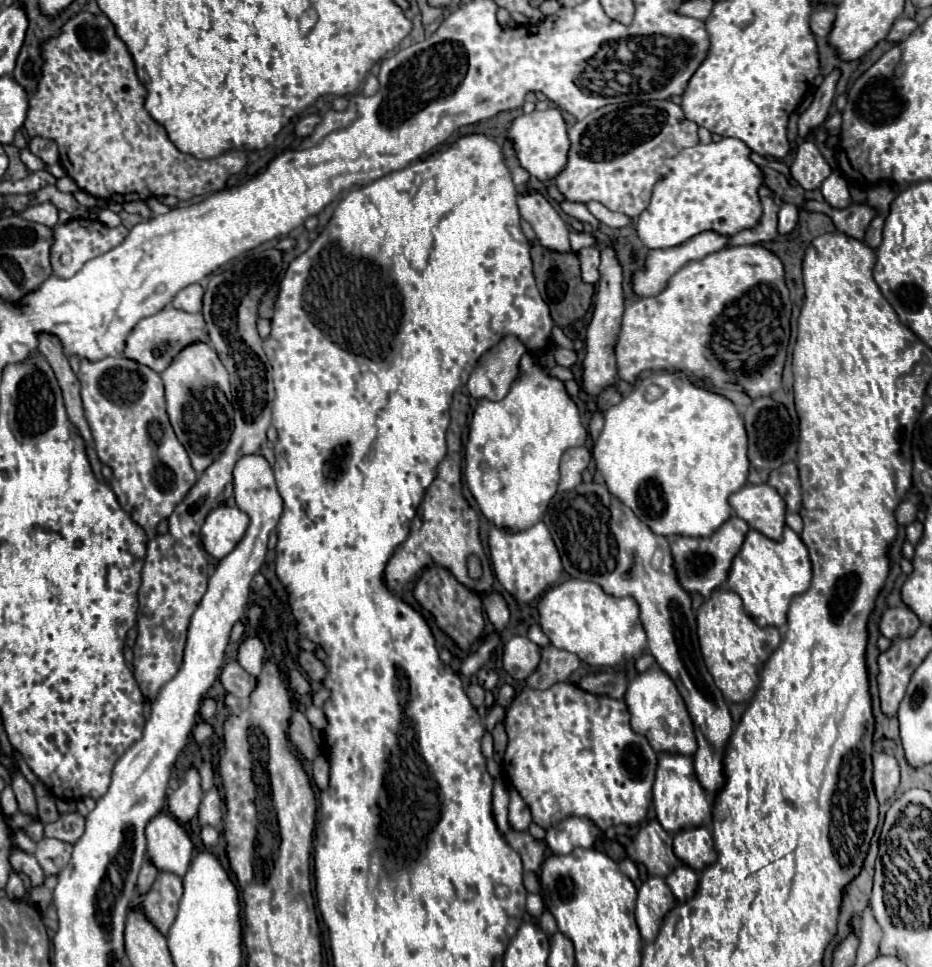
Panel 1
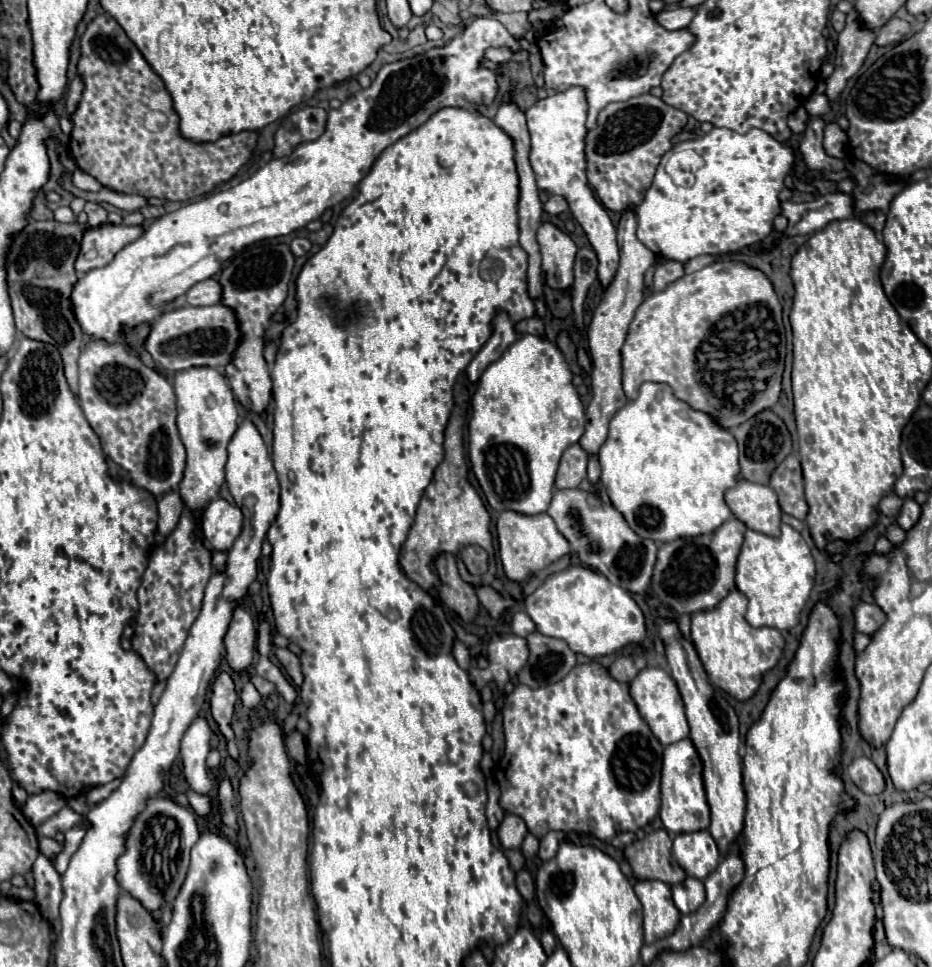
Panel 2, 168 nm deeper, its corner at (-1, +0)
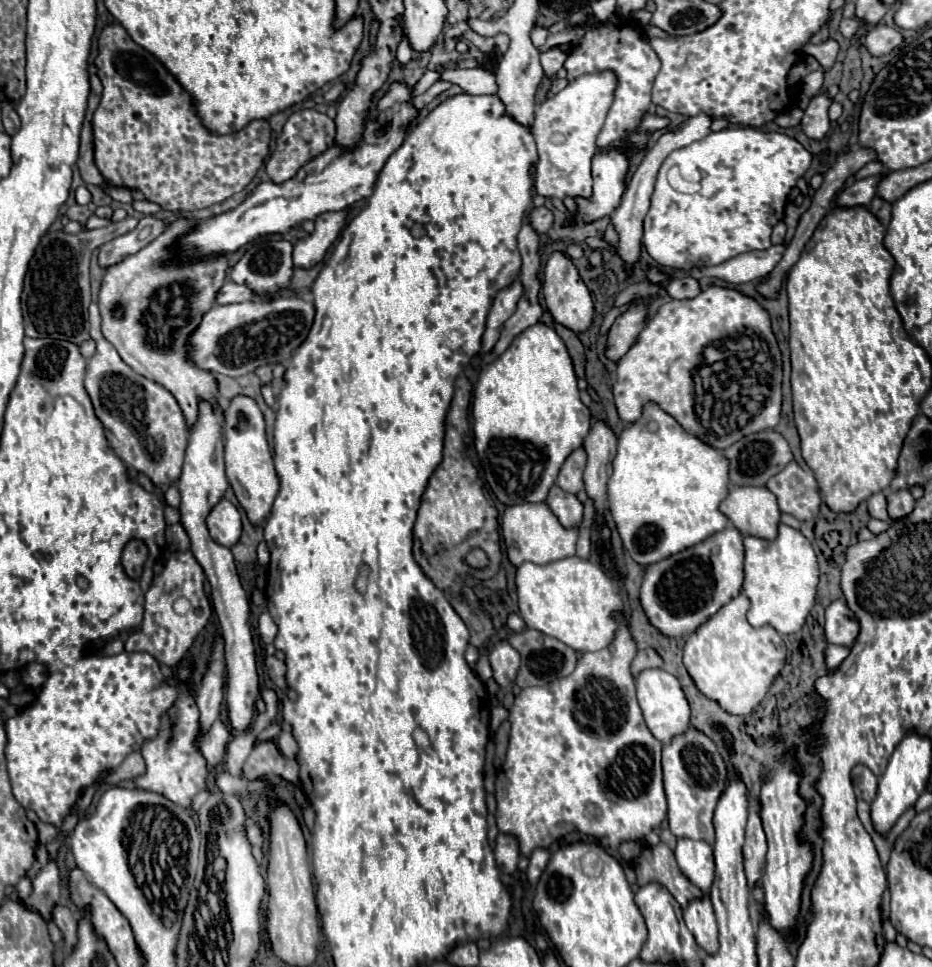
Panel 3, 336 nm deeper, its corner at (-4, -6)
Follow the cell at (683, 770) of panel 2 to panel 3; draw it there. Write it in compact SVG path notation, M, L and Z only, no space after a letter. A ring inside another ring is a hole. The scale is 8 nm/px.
M688 728L686 734L678 734L678 738L672 738L662 746L662 768L672 834L678 838L704 840L714 844L714 808L728 786L730 774L722 752L698 728Z

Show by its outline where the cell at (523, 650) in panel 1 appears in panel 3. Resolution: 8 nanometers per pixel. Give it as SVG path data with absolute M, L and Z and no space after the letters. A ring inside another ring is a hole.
M498 642L490 652L490 666L494 670L494 680L500 686L508 686L514 682L520 668L520 654L506 642Z

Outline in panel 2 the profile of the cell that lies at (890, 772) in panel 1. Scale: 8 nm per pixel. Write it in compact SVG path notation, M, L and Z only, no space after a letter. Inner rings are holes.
M869 758L853 760L847 766L847 774L863 794L881 794L881 792L885 792L885 786L887 786L885 776Z

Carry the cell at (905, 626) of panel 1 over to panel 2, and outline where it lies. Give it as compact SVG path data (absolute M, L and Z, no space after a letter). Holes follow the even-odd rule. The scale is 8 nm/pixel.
M861 602L855 608L855 628L857 628L857 632L865 632L865 634L873 636L885 624L885 620L887 620L887 616L877 604Z

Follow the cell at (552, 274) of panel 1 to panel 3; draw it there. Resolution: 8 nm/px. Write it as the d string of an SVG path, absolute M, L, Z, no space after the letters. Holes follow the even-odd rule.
M556 324L556 332L564 340L568 352L570 352L570 358L574 362L574 368L576 368L578 378L584 378L584 362L586 362L586 356L584 356L584 348L582 348L578 336L572 330L568 330L568 328L560 326L560 324Z

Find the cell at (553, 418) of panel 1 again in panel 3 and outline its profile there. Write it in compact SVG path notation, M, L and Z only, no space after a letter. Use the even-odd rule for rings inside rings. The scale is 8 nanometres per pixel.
M544 322L526 328L512 340L500 358L482 368L474 388L472 416L474 446L492 494L504 506L544 502L550 486L556 482L562 462L570 452L582 446L590 430L590 410L580 402L572 360L554 328L546 326Z

